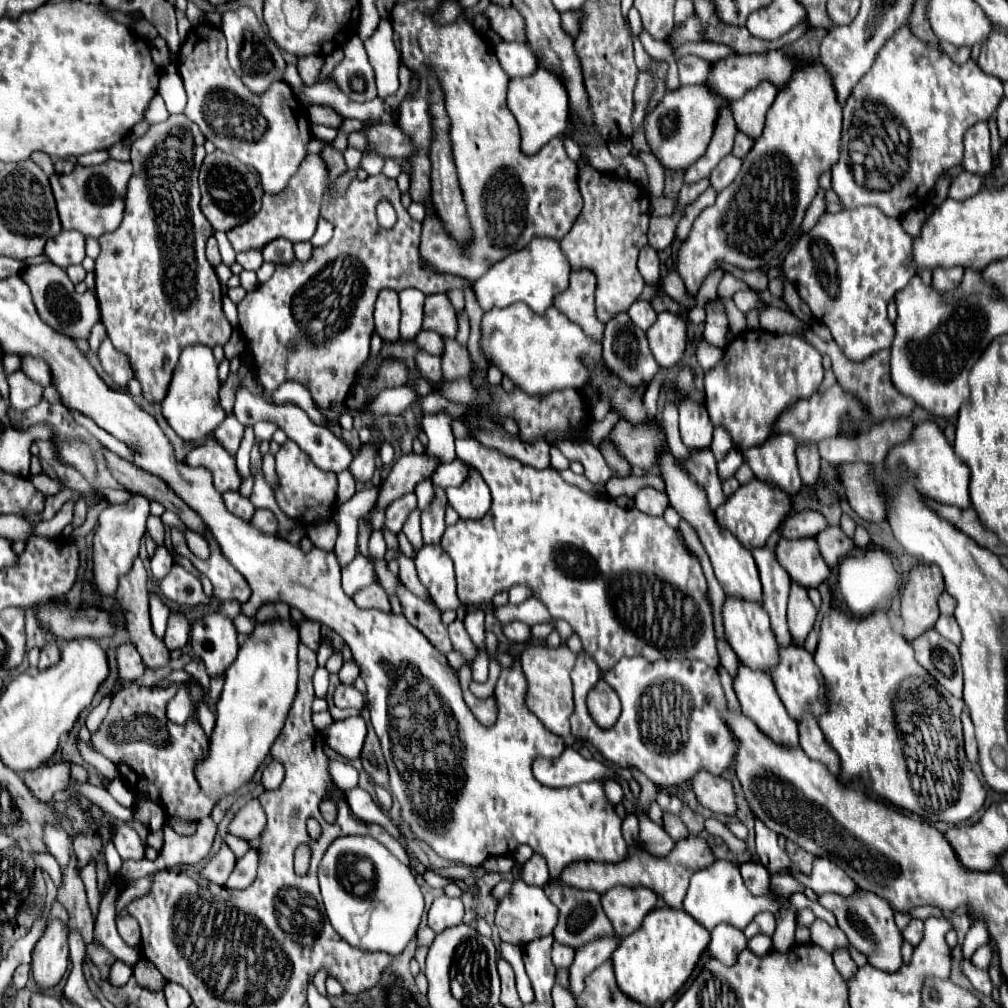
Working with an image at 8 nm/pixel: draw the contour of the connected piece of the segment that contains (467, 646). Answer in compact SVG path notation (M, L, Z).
M454 620L448 626L448 632L450 632L450 640L452 640L454 650L460 652L462 658L464 658L464 662L470 666L474 662L474 658L476 658L476 646L472 644L472 640L470 640L464 624L460 620Z

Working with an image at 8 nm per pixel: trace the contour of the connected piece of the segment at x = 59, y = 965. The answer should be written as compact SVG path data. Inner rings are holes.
M50 920L46 932L32 950L32 976L42 990L60 984L68 968L68 926Z

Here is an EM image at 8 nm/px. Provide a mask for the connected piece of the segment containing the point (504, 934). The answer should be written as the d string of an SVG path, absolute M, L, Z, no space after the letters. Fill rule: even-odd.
M516 874L512 888L510 888L510 894L506 894L506 898L502 898L496 908L494 924L498 928L500 940L510 942L514 946L522 946L526 942L532 942L534 938L542 938L542 936L552 934L556 922L558 922L558 908L546 898L544 890L524 884L522 878L518 878L518 874Z

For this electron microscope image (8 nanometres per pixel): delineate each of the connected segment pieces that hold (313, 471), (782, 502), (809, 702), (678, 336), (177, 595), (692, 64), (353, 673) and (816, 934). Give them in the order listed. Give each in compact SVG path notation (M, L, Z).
M286 440L282 448L276 454L276 474L278 474L278 486L274 488L274 498L280 506L280 510L294 522L302 526L312 526L318 520L330 518L336 506L336 474L320 470L306 452L300 450L300 446L292 440Z
M750 480L748 484L740 486L718 510L716 518L720 524L724 524L746 548L758 548L764 546L770 534L782 524L782 520L792 510L792 496L784 492L782 488L766 482L766 480Z
M790 644L790 646L780 646L778 650L778 664L774 668L770 668L770 678L776 686L778 696L782 698L788 714L798 720L804 712L814 714L816 718L826 710L826 688L824 688L824 678L818 670L818 666L814 664L814 658L808 650Z
M670 312L658 314L658 320L646 332L650 350L658 366L672 368L680 362L686 348L686 330L688 330L688 322L682 316Z
M172 568L170 574L158 582L158 588L160 588L160 596L166 598L180 612L210 602L202 592L202 584L184 568Z
M684 56L678 60L680 84L704 84L708 80L710 62L698 56Z
M352 660L352 662L346 662L342 668L340 668L340 672L338 672L338 678L340 678L340 682L342 684L354 684L354 680L358 678L358 666L356 666L356 662Z
M814 920L810 926L810 940L816 946L822 946L826 952L834 952L836 948L848 948L846 934L842 930L828 926L824 920Z

